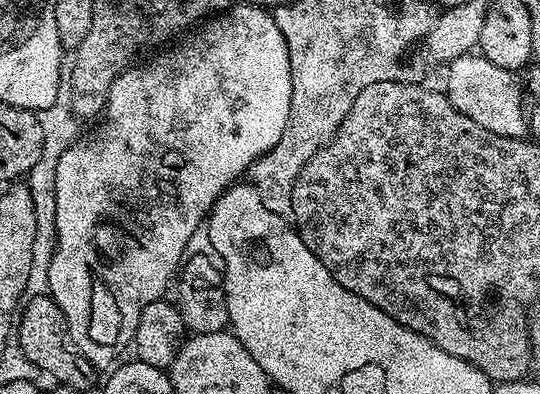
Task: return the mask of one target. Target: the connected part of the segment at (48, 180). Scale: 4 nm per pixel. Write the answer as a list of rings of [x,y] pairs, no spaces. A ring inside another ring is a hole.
[[[58,102],[50,108],[42,108],[39,112],[45,141],[43,142],[43,154],[39,162],[27,177],[27,187],[31,194],[31,202],[35,206],[35,250],[31,258],[31,274],[29,275],[29,286],[27,289],[30,297],[44,296],[49,291],[49,267],[53,251],[57,248],[57,231],[55,230],[55,170],[63,150],[67,150],[78,139],[79,121],[69,109],[68,103]]]

